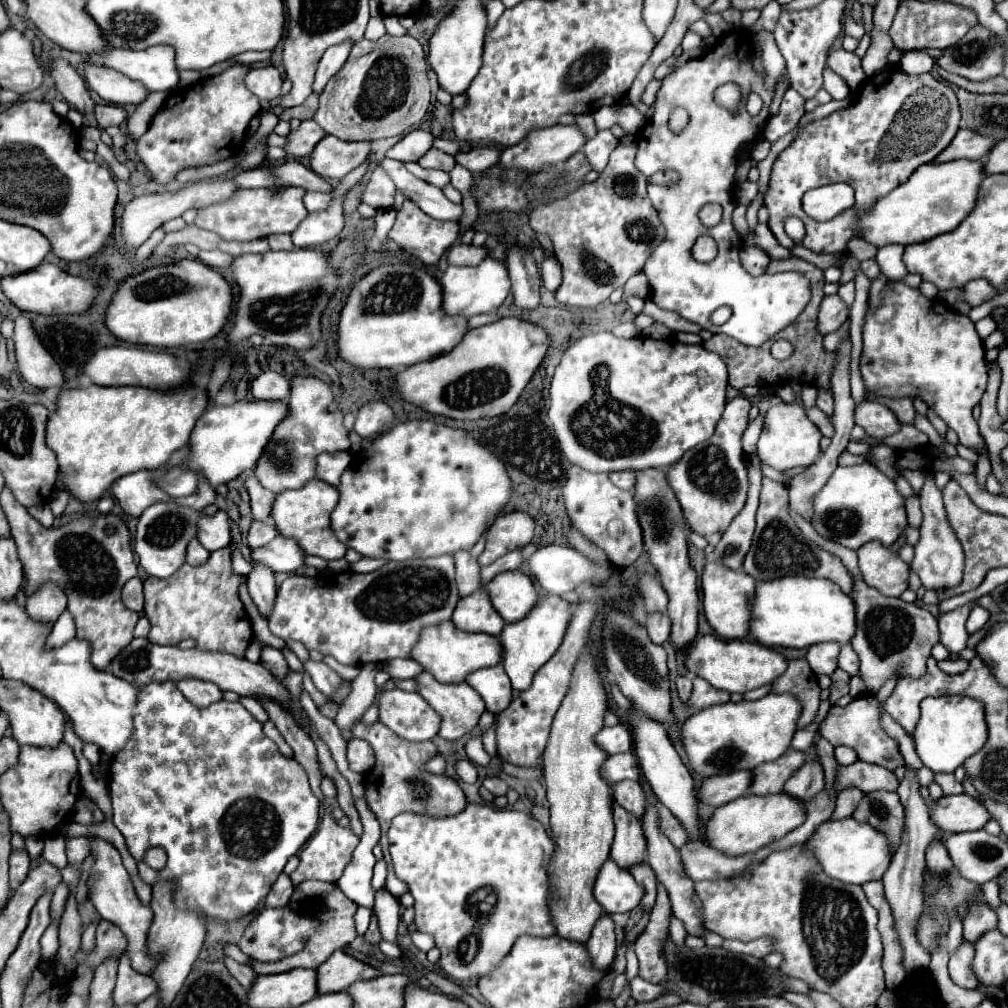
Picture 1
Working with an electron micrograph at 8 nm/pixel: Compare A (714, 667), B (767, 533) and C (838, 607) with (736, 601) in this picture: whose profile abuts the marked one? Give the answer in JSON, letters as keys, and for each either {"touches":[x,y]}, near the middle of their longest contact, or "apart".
{"A":{"touches":[731,638]},"B":{"touches":[748,574]},"C":{"touches":[750,609]}}

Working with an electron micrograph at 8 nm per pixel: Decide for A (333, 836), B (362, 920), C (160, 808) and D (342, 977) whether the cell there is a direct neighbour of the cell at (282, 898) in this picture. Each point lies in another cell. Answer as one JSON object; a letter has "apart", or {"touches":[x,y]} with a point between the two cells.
{"A":{"touches":[292,882]},"B":"apart","C":{"touches":[271,888]},"D":"apart"}

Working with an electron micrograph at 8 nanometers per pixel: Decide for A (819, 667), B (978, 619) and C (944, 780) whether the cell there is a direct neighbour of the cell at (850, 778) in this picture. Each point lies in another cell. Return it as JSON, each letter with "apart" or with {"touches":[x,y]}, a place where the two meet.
{"A":"apart","B":"apart","C":"apart"}

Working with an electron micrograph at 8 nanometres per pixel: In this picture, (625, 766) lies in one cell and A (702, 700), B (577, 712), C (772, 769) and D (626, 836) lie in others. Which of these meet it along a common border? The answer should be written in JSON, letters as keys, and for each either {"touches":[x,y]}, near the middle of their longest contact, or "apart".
{"A":"apart","B":{"touches":[602,775]},"C":"apart","D":"apart"}

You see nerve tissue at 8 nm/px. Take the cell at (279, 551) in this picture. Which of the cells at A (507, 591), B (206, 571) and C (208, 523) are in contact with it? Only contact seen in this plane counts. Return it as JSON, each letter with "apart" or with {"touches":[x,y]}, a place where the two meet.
{"A":"apart","B":"apart","C":"apart"}

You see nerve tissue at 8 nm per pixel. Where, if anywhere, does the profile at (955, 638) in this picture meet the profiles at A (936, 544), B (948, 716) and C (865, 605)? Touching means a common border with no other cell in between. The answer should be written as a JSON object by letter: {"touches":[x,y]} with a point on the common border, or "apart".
{"A":"apart","B":"apart","C":{"touches":[938,630]}}

